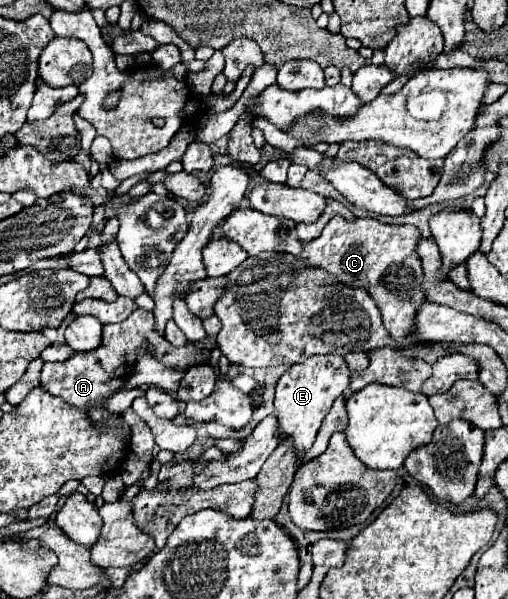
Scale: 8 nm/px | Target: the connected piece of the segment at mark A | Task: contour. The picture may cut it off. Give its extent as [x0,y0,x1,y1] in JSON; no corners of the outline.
[40,308,212,436]

